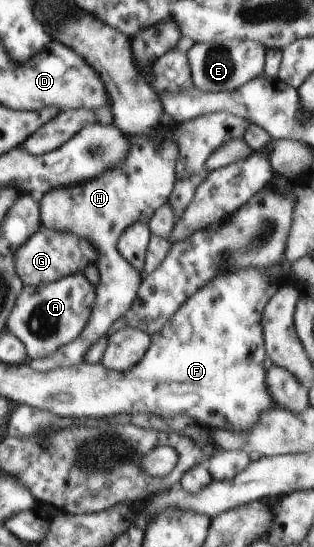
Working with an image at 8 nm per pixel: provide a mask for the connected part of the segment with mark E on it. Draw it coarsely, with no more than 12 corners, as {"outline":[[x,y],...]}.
{"outline":[[195,42],[194,87],[237,90],[263,75],[262,43]]}

